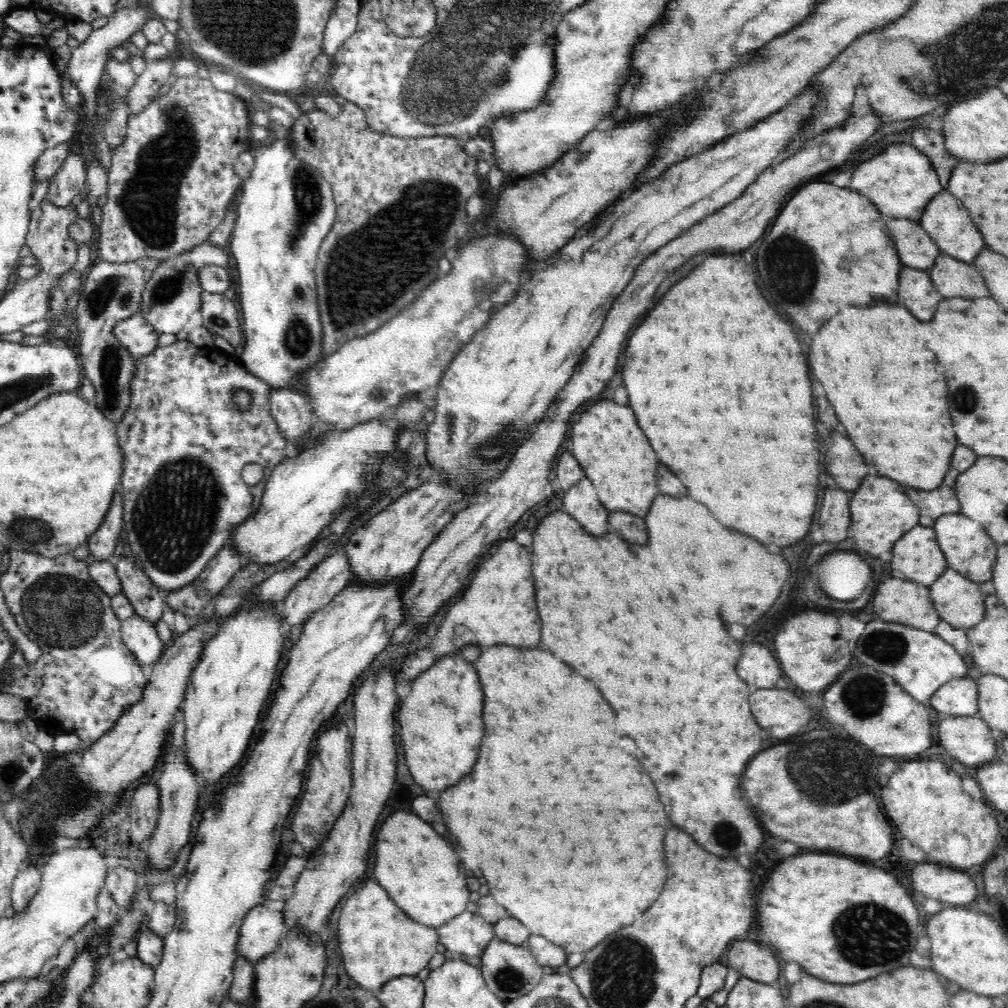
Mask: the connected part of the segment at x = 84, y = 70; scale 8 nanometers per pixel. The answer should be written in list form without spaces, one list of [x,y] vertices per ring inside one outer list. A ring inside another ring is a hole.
[[[126,7],[118,10],[116,14],[109,16],[106,18],[107,24],[106,26],[102,26],[102,28],[98,28],[98,30],[92,30],[90,32],[90,36],[85,42],[82,42],[78,48],[73,48],[71,59],[65,64],[64,72],[60,73],[60,77],[64,78],[64,74],[68,76],[68,80],[72,80],[74,84],[76,84],[76,88],[81,92],[83,101],[90,102],[90,108],[92,109],[92,122],[90,123],[98,123],[98,130],[94,132],[94,137],[98,142],[98,147],[103,149],[107,144],[103,140],[103,127],[102,122],[99,122],[98,115],[98,97],[97,92],[98,88],[100,88],[100,84],[102,84],[102,78],[106,76],[106,61],[110,58],[112,50],[117,48],[117,45],[120,45],[127,41],[131,42],[130,38],[133,33],[137,31],[142,32],[142,25],[149,21],[150,19],[158,19],[158,21],[162,21],[162,24],[166,26],[168,29],[167,32],[170,32],[174,35],[177,34],[179,30],[179,21],[171,21],[166,18],[161,18],[157,16],[155,12],[150,14],[144,9],[140,9],[137,7]]]

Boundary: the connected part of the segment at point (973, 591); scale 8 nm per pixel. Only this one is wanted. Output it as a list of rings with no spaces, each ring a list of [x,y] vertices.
[[[948,567],[931,585],[930,598],[940,620],[966,630],[983,619],[984,596],[979,583]]]

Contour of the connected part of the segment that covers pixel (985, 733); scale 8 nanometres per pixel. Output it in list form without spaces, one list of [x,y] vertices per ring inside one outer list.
[[[978,714],[942,716],[938,722],[938,740],[954,760],[966,766],[986,765],[996,756],[990,727]]]

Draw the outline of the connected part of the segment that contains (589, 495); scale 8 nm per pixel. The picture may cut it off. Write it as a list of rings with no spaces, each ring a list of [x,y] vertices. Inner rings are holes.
[[[582,478],[567,488],[562,500],[564,511],[578,520],[588,532],[594,536],[606,532],[608,514],[600,502],[596,487],[588,478]]]

